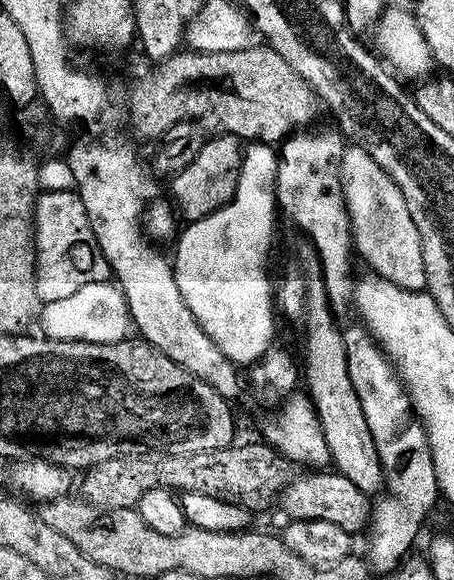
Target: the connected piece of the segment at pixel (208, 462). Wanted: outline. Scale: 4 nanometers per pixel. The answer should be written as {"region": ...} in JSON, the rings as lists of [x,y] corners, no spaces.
{"region":[[[258,440],[258,442],[249,442],[247,444],[239,444],[236,443],[234,446],[225,447],[219,449],[218,452],[211,452],[211,453],[187,453],[187,454],[162,454],[156,456],[150,455],[125,455],[123,457],[113,457],[111,460],[101,461],[99,464],[90,467],[84,473],[83,484],[81,486],[80,495],[82,499],[88,502],[89,505],[93,505],[98,509],[103,510],[114,510],[115,508],[123,508],[123,507],[136,507],[139,503],[139,500],[145,492],[149,489],[153,488],[166,488],[170,490],[174,490],[177,492],[191,492],[191,493],[204,493],[205,496],[211,497],[229,497],[234,498],[241,506],[246,509],[248,512],[252,514],[258,514],[258,512],[265,512],[267,511],[272,505],[275,506],[278,498],[280,497],[282,491],[285,490],[287,484],[291,482],[295,477],[298,477],[299,474],[299,466],[298,463],[291,461],[289,458],[283,457],[282,454],[278,453],[276,449],[270,446],[269,443],[264,441]]]}

